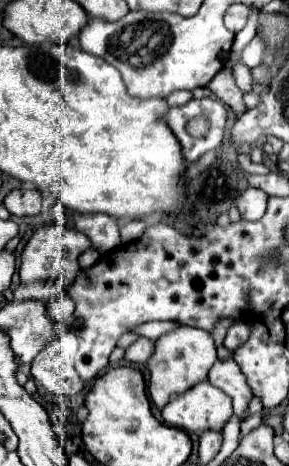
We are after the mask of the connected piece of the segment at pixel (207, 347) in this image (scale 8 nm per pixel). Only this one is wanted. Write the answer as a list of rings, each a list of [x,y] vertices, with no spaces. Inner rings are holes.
[[[178,324],[178,328],[168,332],[168,336],[160,336],[160,340],[154,342],[154,352],[146,364],[150,372],[150,382],[148,382],[150,398],[158,408],[164,408],[170,394],[184,392],[194,384],[206,380],[208,370],[212,368],[214,362],[216,362],[216,346],[212,334],[200,328]]]

